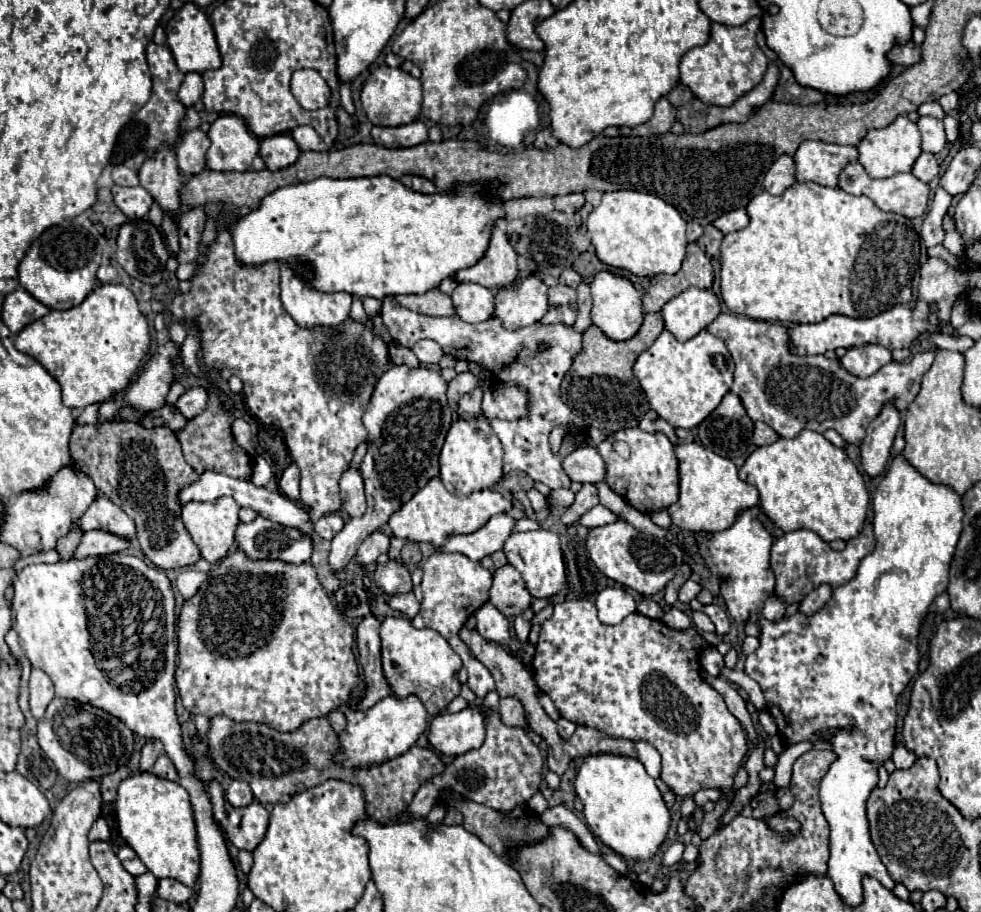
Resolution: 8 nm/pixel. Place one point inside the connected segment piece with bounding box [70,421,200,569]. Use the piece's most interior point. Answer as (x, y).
(140, 470)

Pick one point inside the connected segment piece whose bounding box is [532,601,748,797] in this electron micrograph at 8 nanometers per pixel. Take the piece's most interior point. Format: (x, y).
(639, 678)

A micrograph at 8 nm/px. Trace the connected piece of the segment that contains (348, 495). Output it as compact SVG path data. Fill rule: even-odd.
M348 467L340 479L340 493L344 501L344 509L350 517L360 517L366 511L366 495L364 495L364 479L358 469Z

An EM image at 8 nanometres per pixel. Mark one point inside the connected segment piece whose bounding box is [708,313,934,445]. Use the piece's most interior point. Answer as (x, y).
(790, 392)

